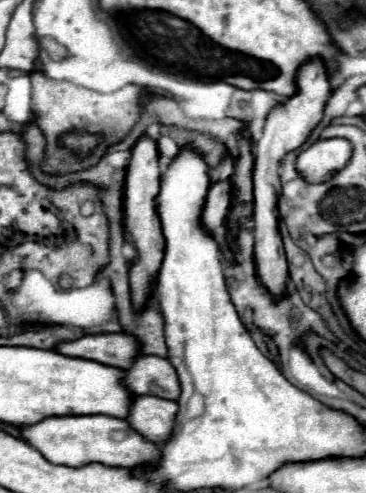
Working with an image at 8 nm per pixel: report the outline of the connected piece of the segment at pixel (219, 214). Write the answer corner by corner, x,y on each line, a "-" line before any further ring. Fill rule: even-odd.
230,180
214,182
214,186
210,186
208,198
204,204
204,212
202,212
202,222
210,232
214,232
224,222
224,218
230,210
230,198
232,198

